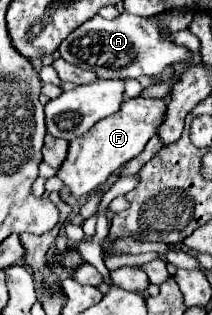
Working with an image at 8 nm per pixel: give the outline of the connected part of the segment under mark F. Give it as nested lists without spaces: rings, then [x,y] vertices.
[[[139,96],[123,102],[115,114],[99,120],[95,128],[89,128],[83,136],[75,138],[69,144],[69,154],[63,166],[59,168],[57,176],[65,182],[65,186],[71,190],[73,196],[89,194],[97,186],[105,184],[107,178],[115,170],[119,170],[125,162],[129,162],[139,152],[143,152],[147,140],[151,140],[151,136],[155,136],[159,126],[163,124],[165,110],[167,110],[167,102],[163,98]]]

